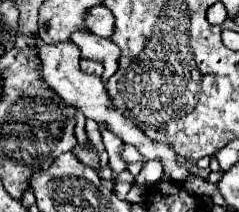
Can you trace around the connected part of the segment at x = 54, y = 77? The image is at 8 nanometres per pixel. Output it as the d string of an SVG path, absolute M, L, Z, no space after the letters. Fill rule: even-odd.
M40 36L34 38L36 40L36 48L38 48L38 56L42 60L42 78L44 82L70 106L76 106L84 112L84 116L96 120L96 122L104 122L108 130L112 130L118 138L122 138L122 142L126 144L134 144L144 158L148 160L162 160L164 164L164 174L170 176L174 182L184 182L190 174L184 166L178 166L176 162L176 152L172 152L172 148L168 148L168 144L160 144L154 140L148 140L144 136L144 132L140 132L140 128L136 128L134 124L128 124L128 120L124 120L124 116L120 116L120 112L116 112L112 108L112 100L106 92L106 86L102 82L102 78L98 76L88 76L80 72L80 48L72 42L56 42L56 44L46 44Z

